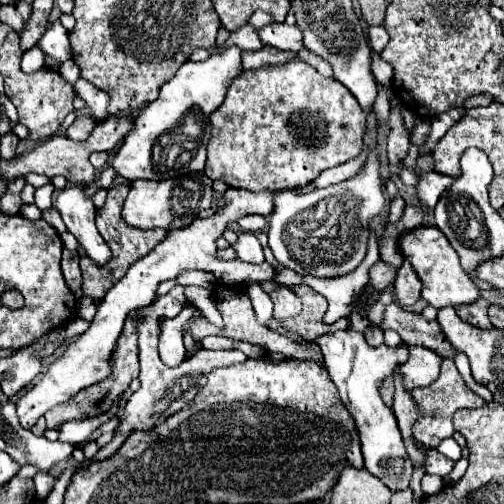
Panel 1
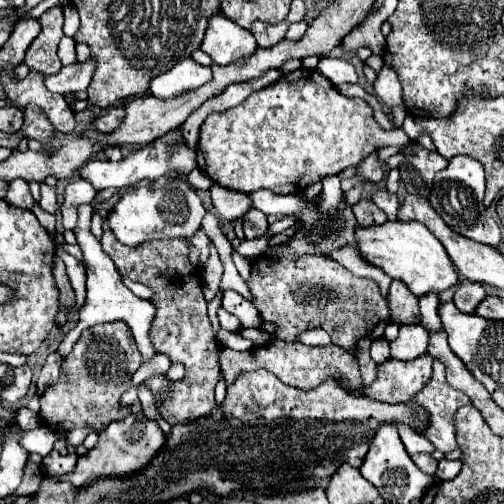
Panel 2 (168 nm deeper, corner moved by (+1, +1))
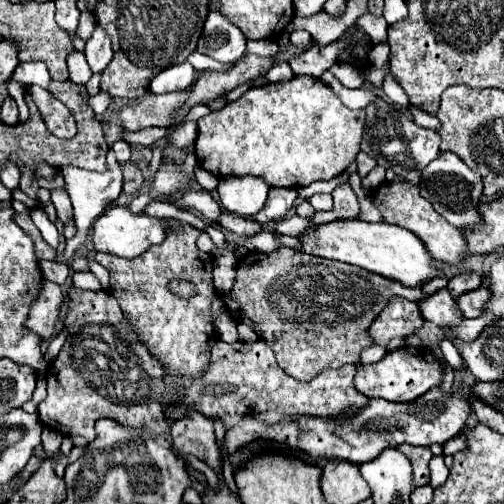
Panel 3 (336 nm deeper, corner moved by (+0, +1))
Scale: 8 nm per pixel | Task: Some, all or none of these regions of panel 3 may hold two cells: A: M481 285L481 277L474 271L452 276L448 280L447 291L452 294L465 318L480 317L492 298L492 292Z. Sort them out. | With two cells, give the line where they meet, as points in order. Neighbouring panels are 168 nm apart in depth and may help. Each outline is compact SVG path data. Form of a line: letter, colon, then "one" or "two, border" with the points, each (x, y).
A: two, border (481, 286), (463, 292), (454, 299)

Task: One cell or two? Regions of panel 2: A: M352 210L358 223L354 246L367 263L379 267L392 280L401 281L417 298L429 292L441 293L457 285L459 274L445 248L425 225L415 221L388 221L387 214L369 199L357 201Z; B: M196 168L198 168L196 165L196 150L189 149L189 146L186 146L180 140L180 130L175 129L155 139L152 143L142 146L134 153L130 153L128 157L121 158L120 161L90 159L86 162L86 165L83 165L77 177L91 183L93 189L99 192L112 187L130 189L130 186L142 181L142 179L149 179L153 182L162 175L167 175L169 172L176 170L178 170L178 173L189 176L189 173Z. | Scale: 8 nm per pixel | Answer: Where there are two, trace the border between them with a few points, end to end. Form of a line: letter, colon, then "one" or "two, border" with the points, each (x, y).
A: two, border (387, 219), (380, 224), (358, 227)
B: one

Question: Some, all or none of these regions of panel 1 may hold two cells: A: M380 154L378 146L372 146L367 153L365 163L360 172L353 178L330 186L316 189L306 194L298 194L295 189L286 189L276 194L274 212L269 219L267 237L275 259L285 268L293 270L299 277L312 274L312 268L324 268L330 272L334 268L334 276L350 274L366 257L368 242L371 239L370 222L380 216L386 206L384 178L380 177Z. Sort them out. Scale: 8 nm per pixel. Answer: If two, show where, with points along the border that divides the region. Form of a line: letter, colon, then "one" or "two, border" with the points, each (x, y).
A: one

